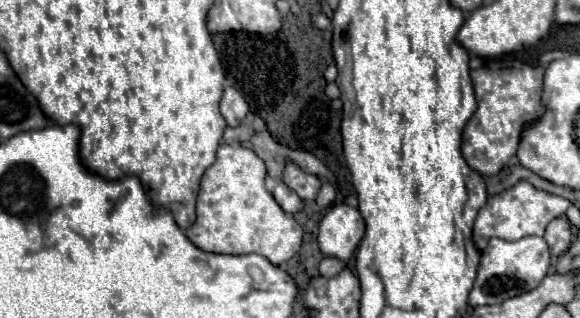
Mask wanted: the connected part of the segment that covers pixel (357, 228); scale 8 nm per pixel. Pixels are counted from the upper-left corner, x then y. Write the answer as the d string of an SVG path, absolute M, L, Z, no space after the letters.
M334 204L320 222L318 244L322 254L348 262L348 258L358 248L364 230L366 224L358 208L348 204Z

